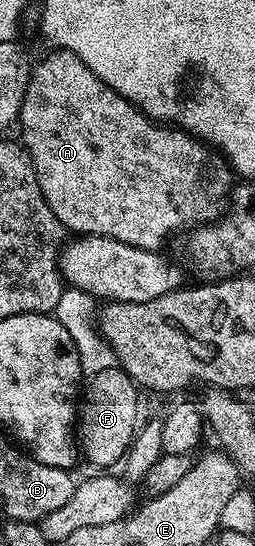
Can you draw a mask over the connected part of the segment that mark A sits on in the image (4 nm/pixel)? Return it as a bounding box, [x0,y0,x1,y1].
[17,50,233,252]

